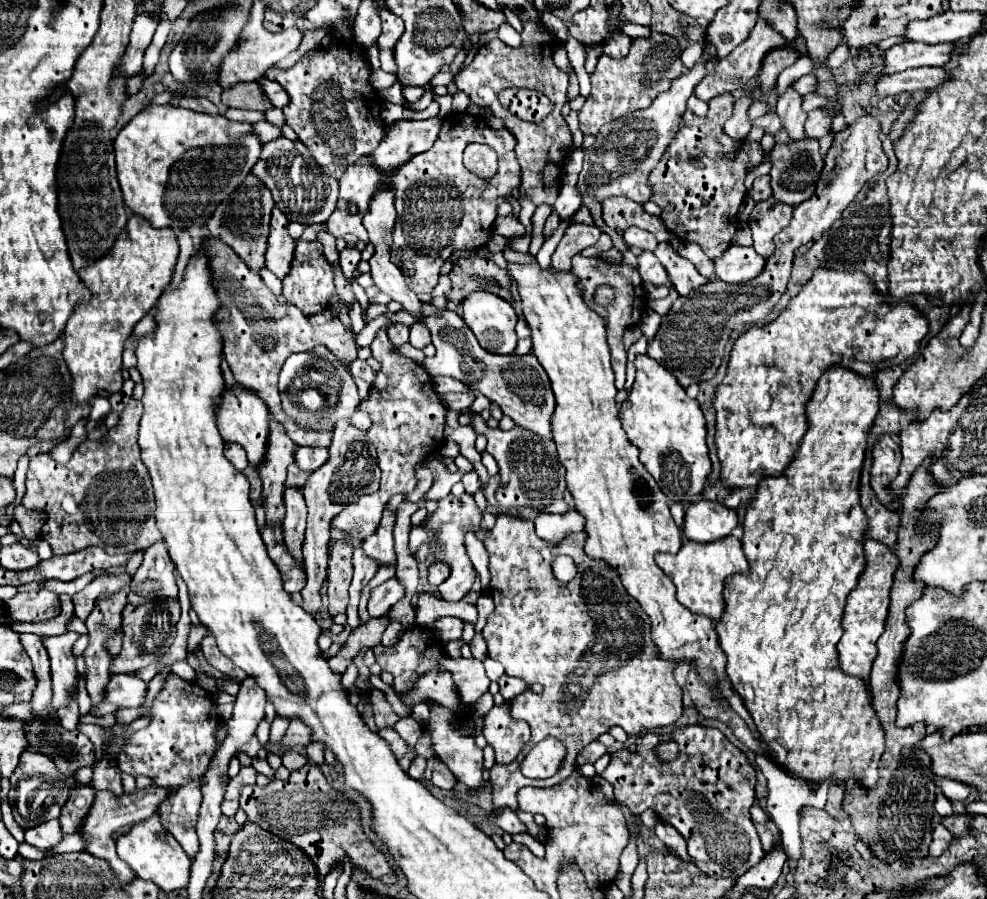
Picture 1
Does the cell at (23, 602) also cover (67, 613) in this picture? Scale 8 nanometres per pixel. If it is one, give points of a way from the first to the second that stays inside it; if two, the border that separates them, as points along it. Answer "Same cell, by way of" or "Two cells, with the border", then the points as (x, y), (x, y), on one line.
Two cells, with the border (10, 625), (16, 624), (18, 622), (44, 622), (51, 619), (55, 619), (56, 617), (58, 617), (58, 615), (60, 615), (62, 608), (59, 596)

